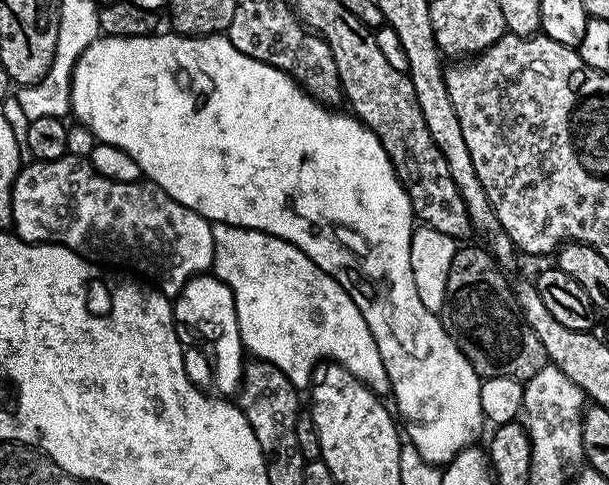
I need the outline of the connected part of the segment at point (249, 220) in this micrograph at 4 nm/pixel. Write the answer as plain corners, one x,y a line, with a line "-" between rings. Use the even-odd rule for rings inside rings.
158,32
150,34
148,38
110,38
102,36
97,38
88,46
87,49
79,56
79,60
73,69
73,80
71,82
71,104
73,105
71,114
80,125
86,126
90,132
97,137
98,142
106,142
115,148
123,148
123,152
127,152
127,156
131,156
131,160
135,160
135,164
139,164
142,175
148,181
154,182
159,188
163,188
163,192
167,192
167,196
171,196
179,204
183,204
187,208
191,208
199,216
203,216
210,224
214,222
222,222
223,224
231,224
232,226
242,226
248,230
262,230
271,236
279,236
279,240
287,240
291,244
295,244
299,249
308,256
319,268
323,268
323,272
327,272
327,276
331,276
338,284
345,289
351,296
351,300
355,300
355,308
359,308
359,312
363,312
363,320
367,320
367,328
371,328
371,336
375,336
375,344
379,348
379,356
383,356
383,368
387,368
387,376
389,377
389,389
391,398
397,401
396,413
401,413
400,421
403,423
403,434
407,439
408,445
414,446
419,452
419,456
423,456
423,460
430,462
432,466
438,468
444,467
449,463
455,455
464,450
470,449
474,445
473,442
477,438
477,433
481,430
481,425
486,425
487,419
483,412
483,404
481,403
481,383
483,381
481,375
475,372
473,365
467,360
467,356
463,356
463,352
457,347
457,342
449,333
446,323
442,321
438,315
433,314
425,307
423,300
419,300
419,288
415,288
415,276
411,272
411,240
413,239
413,231
415,229
415,219
413,217
413,209
411,208
411,200
407,196
407,192
403,188
403,184
397,179
397,174
393,170
391,160
387,156
387,152
383,148
383,144
379,144
379,136
375,136
375,132
371,132
362,124
352,113
344,112
337,108
330,108
321,102
315,101
310,94
301,89
301,86
294,78
287,76
279,68
275,68
271,64
263,64
259,60
255,60
251,56
243,56
243,52
239,52
239,48
235,48
235,44
231,44
228,37
225,36
186,36
176,32

